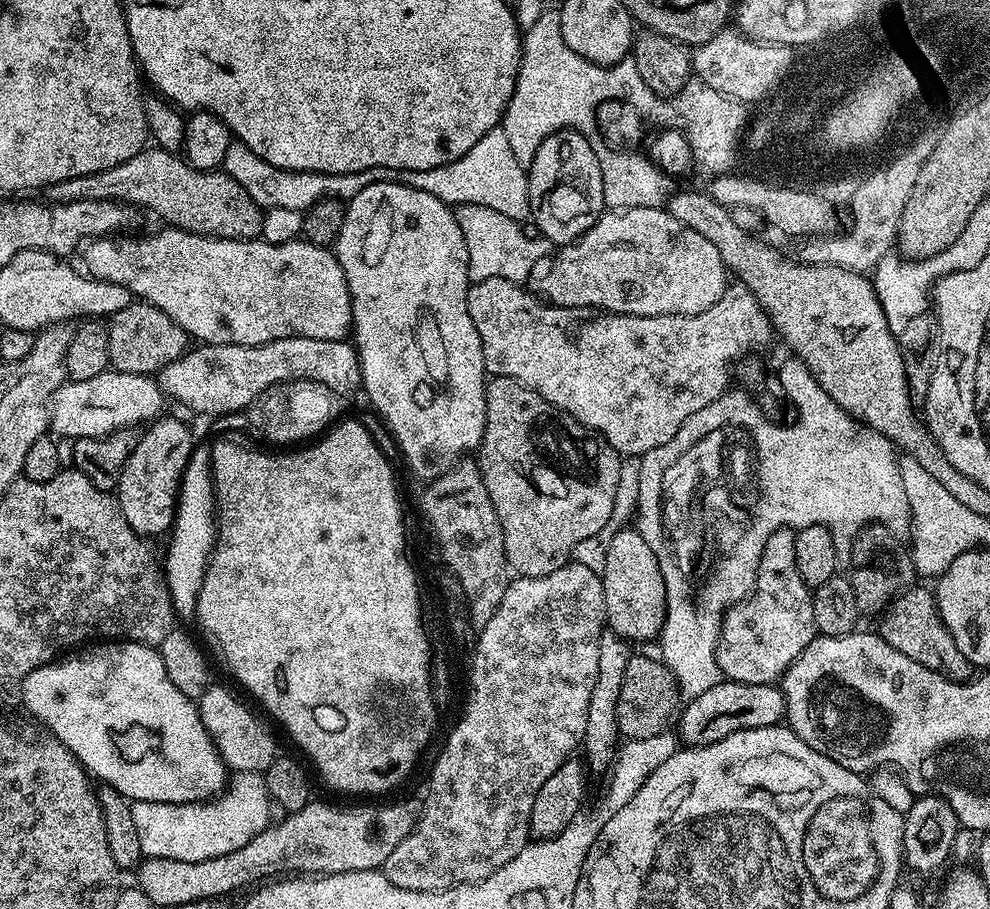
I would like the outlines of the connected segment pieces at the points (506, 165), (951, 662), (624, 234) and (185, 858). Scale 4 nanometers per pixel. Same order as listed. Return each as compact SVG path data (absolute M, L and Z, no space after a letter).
M500 126L491 128L466 155L447 163L446 166L434 167L428 171L398 171L392 167L370 167L358 172L347 172L340 178L340 187L337 187L335 197L343 200L352 199L366 186L378 182L406 184L412 189L434 194L449 206L462 204L486 206L488 209L506 214L517 222L527 221L531 215L527 169L518 162L504 129Z
M911 586L895 595L882 612L879 613L880 628L878 634L894 650L906 654L906 658L914 658L914 662L922 662L935 672L941 672L951 680L971 680L974 675L974 665L958 650L956 640L950 634L950 630L940 617L936 609L936 597L931 591L928 592L919 586Z
M663 207L606 210L595 226L577 242L561 245L553 252L545 254L531 268L528 286L545 303L563 308L588 310L598 307L596 309L602 312L628 316L693 316L717 304L730 283L729 273L714 242L678 222L678 218L674 218Z
M237 772L218 802L167 804L137 800L132 804L132 817L140 850L145 857L161 856L182 862L198 862L218 858L222 854L230 854L230 850L246 846L250 838L268 827L269 805L268 784L263 775L259 772Z

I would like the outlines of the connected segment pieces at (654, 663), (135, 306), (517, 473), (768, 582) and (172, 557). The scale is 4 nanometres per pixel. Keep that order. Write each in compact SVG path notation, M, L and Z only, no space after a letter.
M633 654L626 666L626 678L622 682L622 694L618 694L616 709L618 710L620 736L629 740L659 736L669 727L668 723L671 720L673 723L682 704L682 693L672 671L665 666L663 660L655 655L652 656Z
M133 302L124 310L107 317L108 363L117 372L126 374L157 373L168 363L184 356L190 348L190 337L160 308L147 302Z
M492 376L487 381L486 420L479 456L480 474L504 535L505 558L516 576L554 574L554 570L572 560L572 551L578 542L586 542L591 536L599 537L600 531L610 524L621 453L613 450L601 436L585 434L571 416L514 378Z
M780 529L773 533L761 552L760 568L752 595L747 600L733 604L724 613L724 623L718 632L716 661L727 679L747 684L776 684L788 667L806 651L810 642L816 639L818 633L814 622L813 589L809 588L802 574L798 574L795 546L793 531Z
M197 447L188 459L188 465L184 467L184 476L180 479L174 523L170 529L172 541L168 544L168 561L163 561L162 564L172 595L172 605L181 621L191 621L195 617L196 599L202 590L202 578L208 558L212 555L215 535L212 461L207 447Z

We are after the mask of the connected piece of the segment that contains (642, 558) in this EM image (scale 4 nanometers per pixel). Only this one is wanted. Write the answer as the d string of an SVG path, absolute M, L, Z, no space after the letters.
M624 526L621 532L607 537L606 566L602 573L604 601L606 602L606 624L611 631L629 642L635 640L655 641L660 635L668 599L666 586L660 573L661 557L650 550L635 527Z

